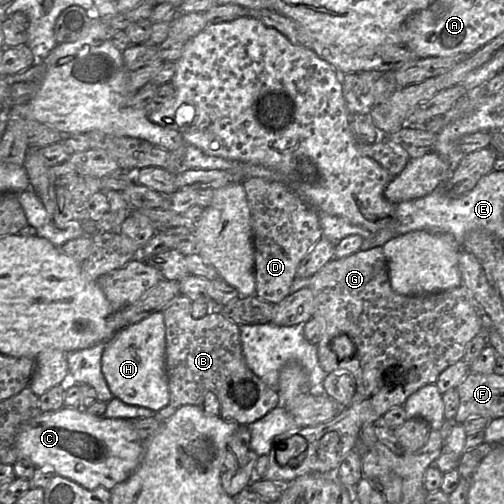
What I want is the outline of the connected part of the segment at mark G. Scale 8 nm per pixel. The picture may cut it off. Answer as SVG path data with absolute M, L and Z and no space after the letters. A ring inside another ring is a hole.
M381 247L331 260L311 277L309 288L315 301L313 318L323 326L323 334L317 345L319 363L327 374L351 373L356 388L351 403L347 407L341 407L333 419L317 426L292 429L274 438L267 455L268 467L262 479L277 483L290 483L308 473L334 474L347 453L356 450L360 431L365 424L377 420L395 406L402 406L421 387L435 384L442 371L463 359L467 344L482 327L462 287L420 296L405 296L393 291ZM340 334L349 336L356 346L355 355L349 359L338 358L331 349L332 339ZM328 432L338 434L339 449L335 457L320 460L317 456L319 440Z

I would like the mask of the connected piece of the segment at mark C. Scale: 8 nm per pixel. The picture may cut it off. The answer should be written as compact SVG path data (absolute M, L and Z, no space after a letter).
M62 407L59 410L39 413L36 417L26 422L19 430L16 436L15 446L20 459L30 460L36 468L49 470L53 475L68 478L86 489L93 490L99 486L105 487L108 490L113 489L118 483L125 481L138 467L144 450L144 440L142 440L132 425L131 421L127 419L114 419L114 418L97 418L88 414L84 408L68 408Z

